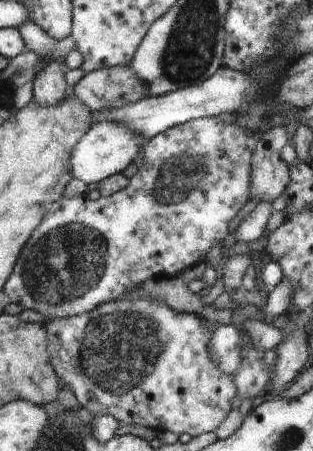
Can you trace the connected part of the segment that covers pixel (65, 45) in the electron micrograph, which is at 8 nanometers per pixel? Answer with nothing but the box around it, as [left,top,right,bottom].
[19,20,78,56]

